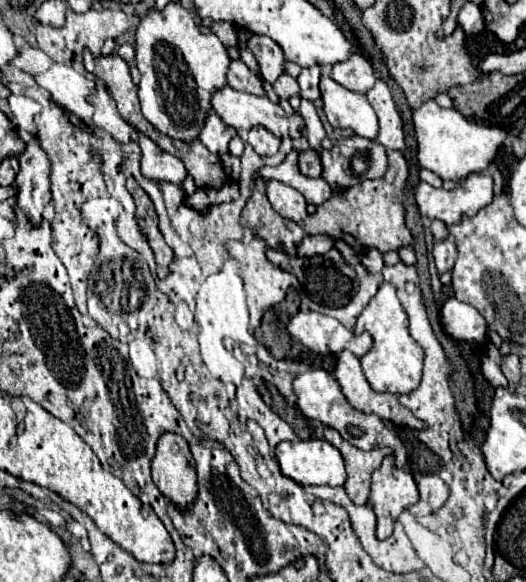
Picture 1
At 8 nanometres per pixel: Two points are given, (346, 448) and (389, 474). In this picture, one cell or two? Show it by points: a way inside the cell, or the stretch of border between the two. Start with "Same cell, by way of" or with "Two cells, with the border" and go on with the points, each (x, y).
Two cells, with the border (368, 504), (372, 474), (381, 466), (381, 463), (383, 462), (383, 459), (385, 459), (385, 457), (388, 457), (389, 455), (394, 455)

